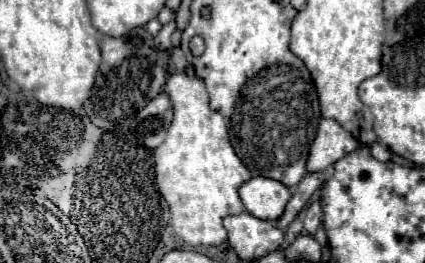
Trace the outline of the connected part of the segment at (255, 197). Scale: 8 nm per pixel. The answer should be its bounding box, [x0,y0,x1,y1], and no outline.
[239,176,291,222]

